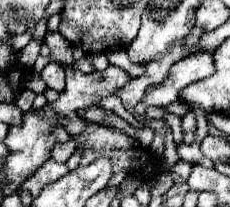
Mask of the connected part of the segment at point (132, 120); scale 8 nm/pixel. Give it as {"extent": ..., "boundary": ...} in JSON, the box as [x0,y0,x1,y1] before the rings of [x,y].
{"extent":[98,95,145,128],"boundary":[[[116,95],[115,97],[109,96],[107,98],[101,99],[98,103],[98,106],[111,112],[115,112],[117,115],[119,115],[119,117],[127,121],[131,126],[136,128],[145,126],[145,122],[139,122],[132,114],[125,110],[121,99]]]}

